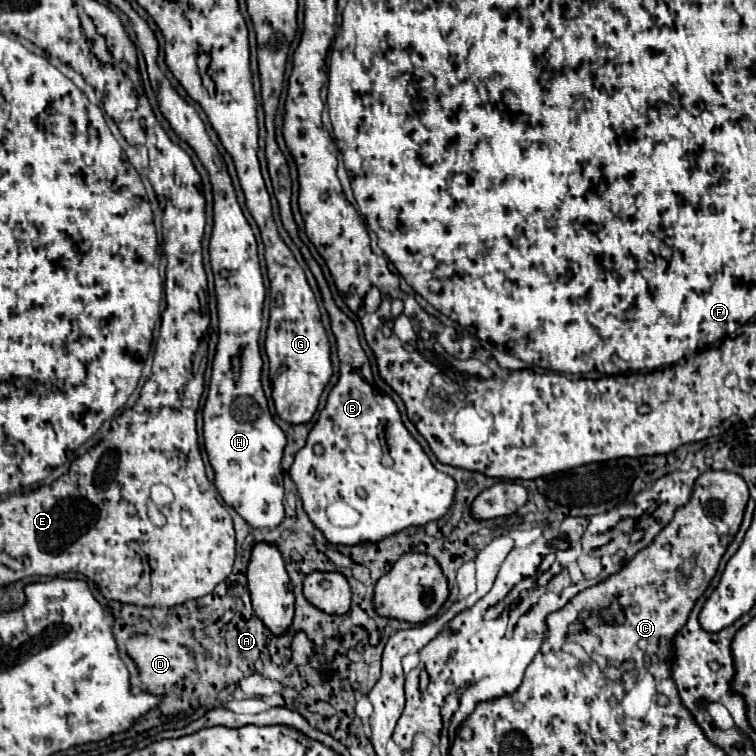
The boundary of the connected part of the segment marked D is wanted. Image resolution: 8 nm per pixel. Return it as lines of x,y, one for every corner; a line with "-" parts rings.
148,634
134,636
126,650
136,662
144,686
172,686
194,666
194,658
186,646
170,644

